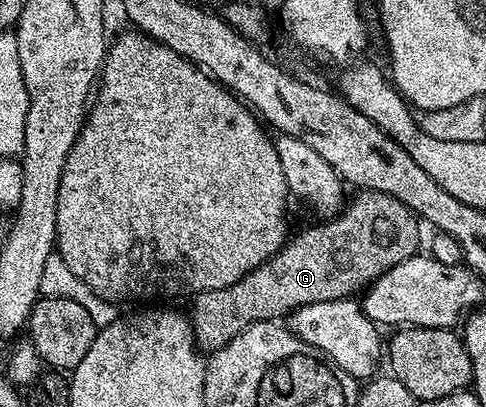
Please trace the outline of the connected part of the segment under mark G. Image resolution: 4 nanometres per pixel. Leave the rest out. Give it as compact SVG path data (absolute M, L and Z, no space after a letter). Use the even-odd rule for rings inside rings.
M365 189L355 195L357 197L353 201L351 198L336 216L316 223L320 225L312 225L309 229L302 230L296 238L293 236L283 249L269 257L263 265L257 265L246 273L242 279L238 279L238 283L195 294L193 301L196 302L192 305L190 320L197 346L204 351L215 351L230 343L234 335L246 331L246 327L259 321L279 322L298 307L306 307L310 303L330 303L355 298L363 294L368 286L374 284L390 267L417 256L421 222L406 203L382 191Z

